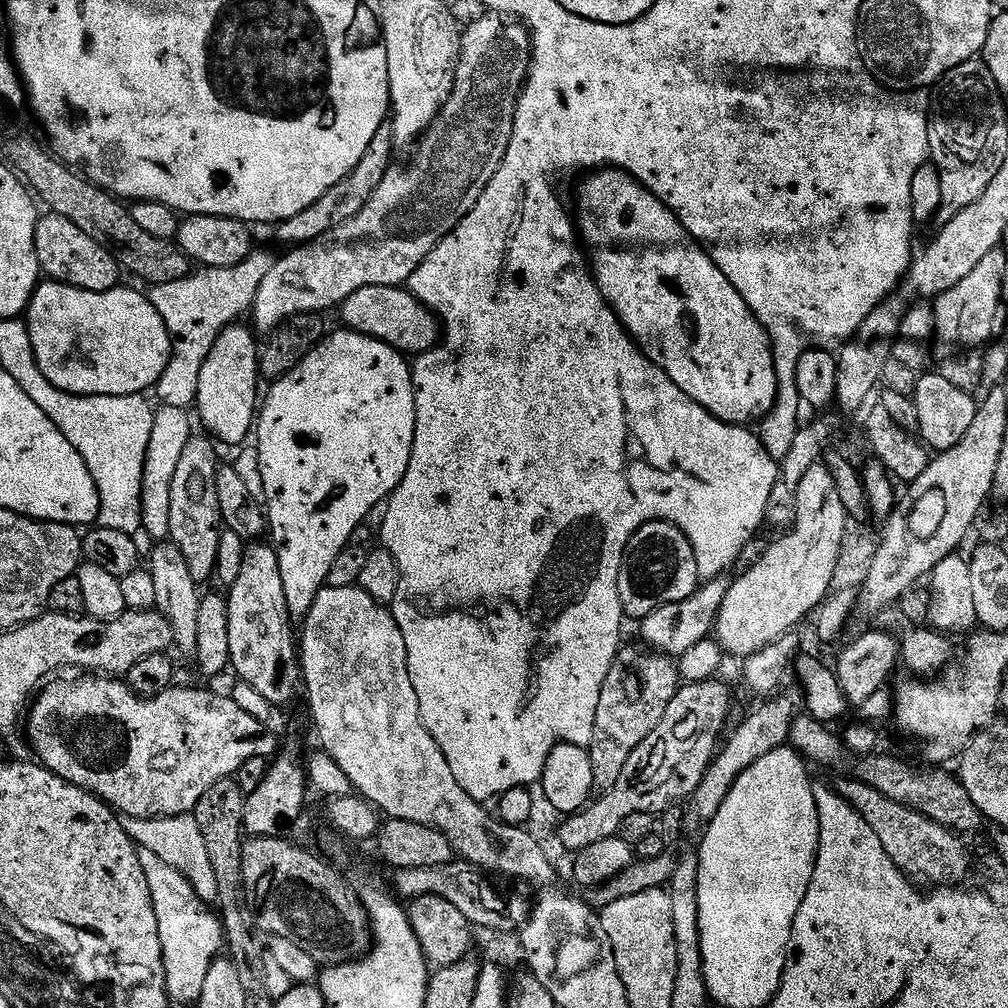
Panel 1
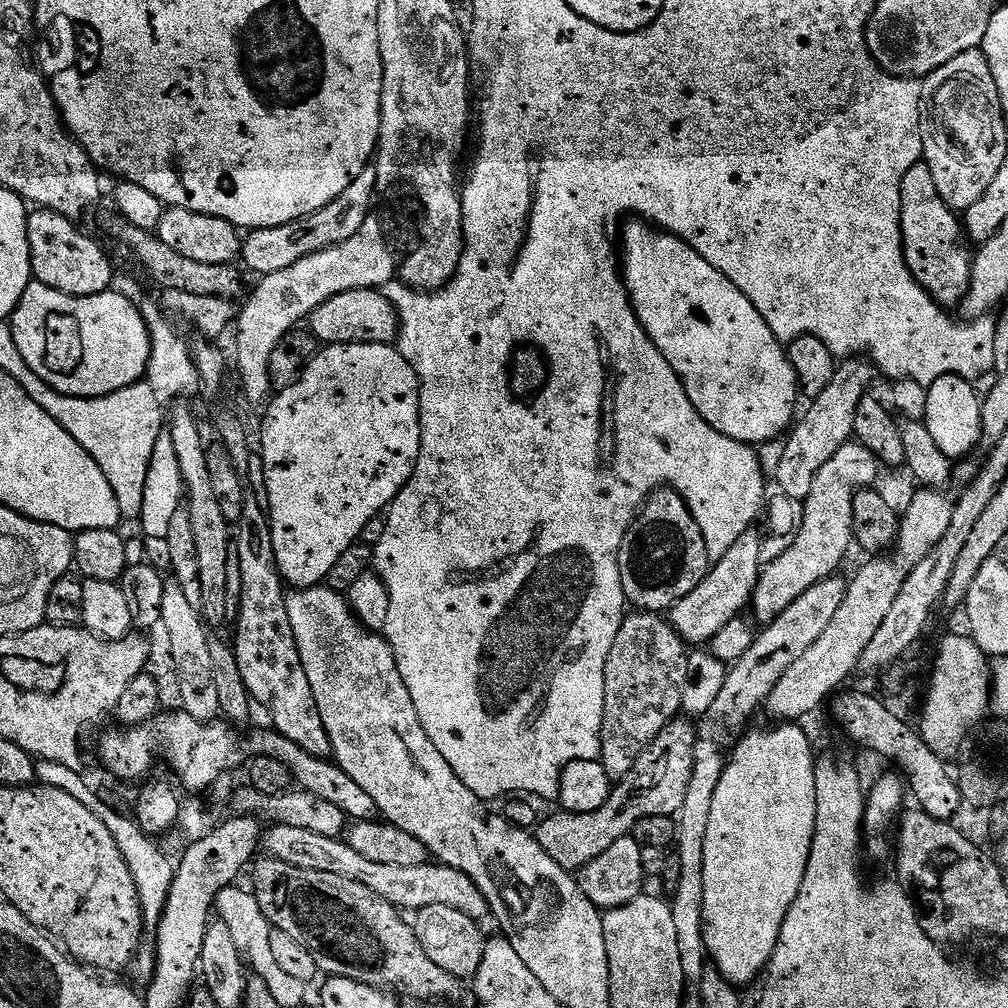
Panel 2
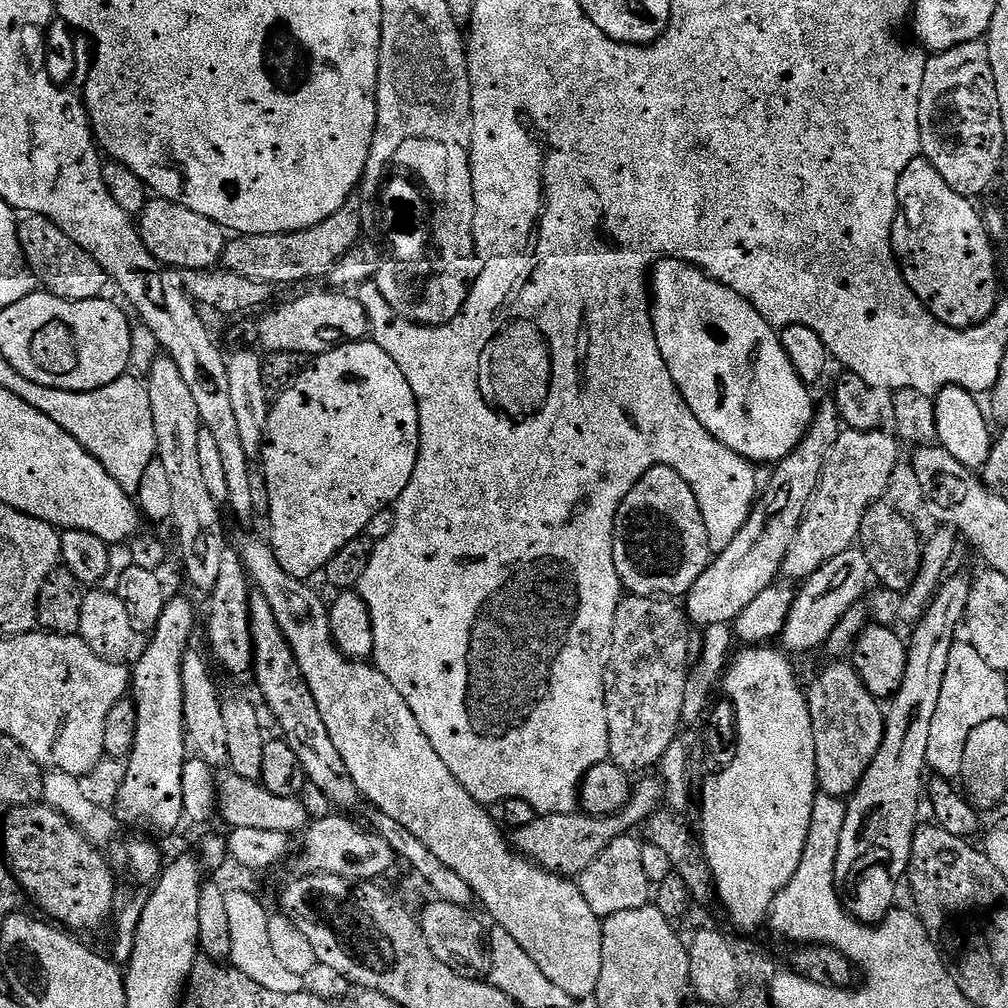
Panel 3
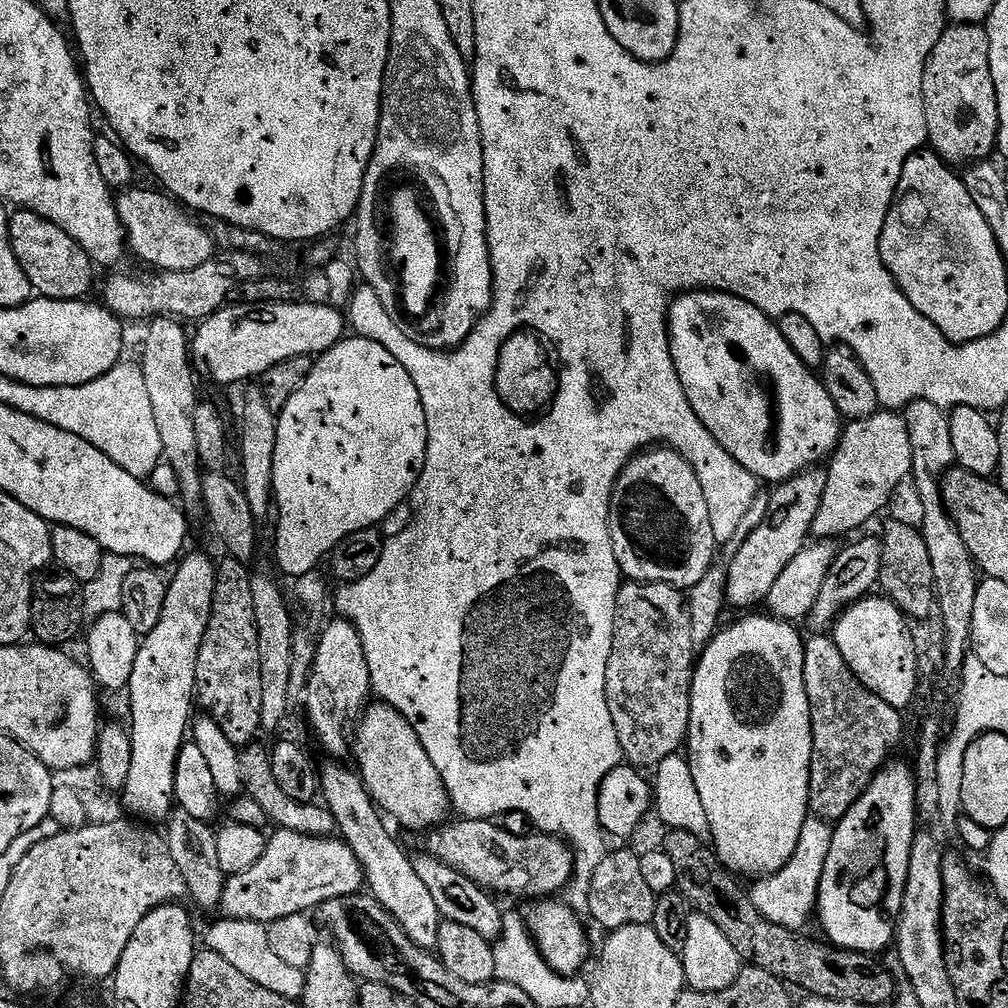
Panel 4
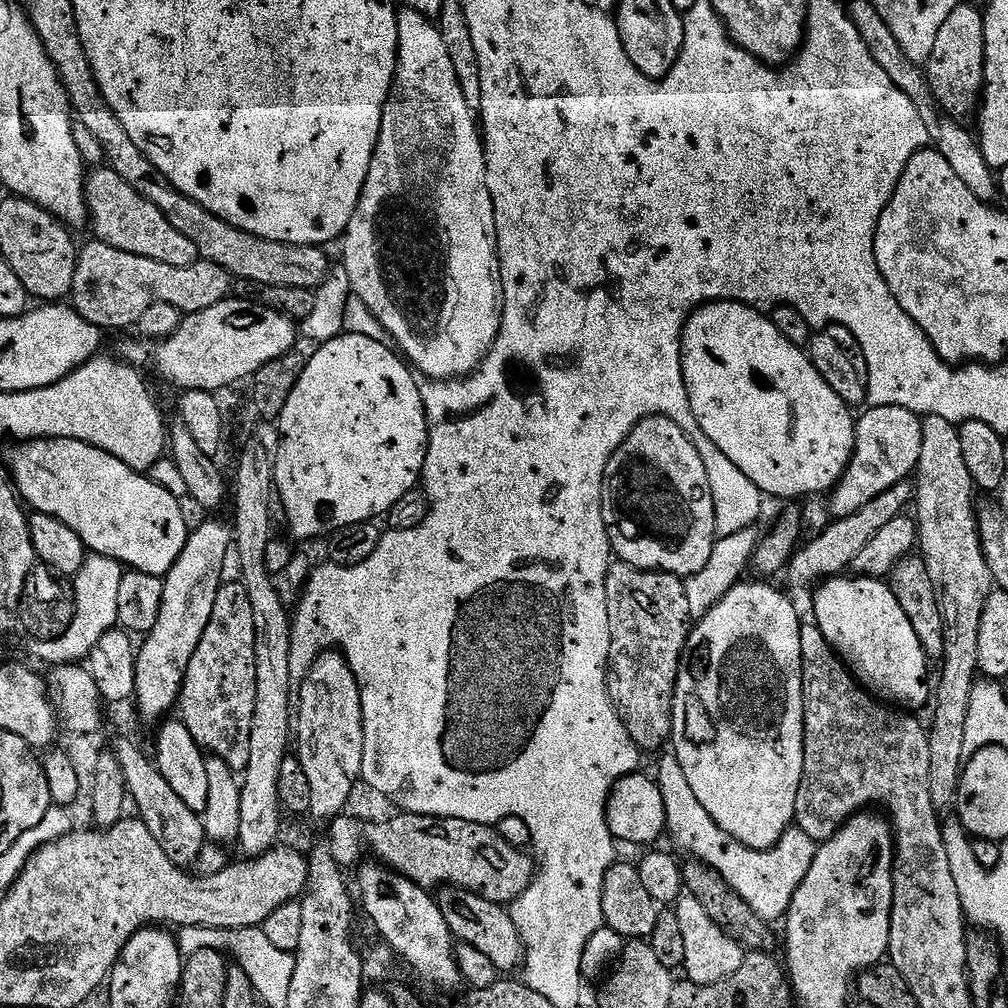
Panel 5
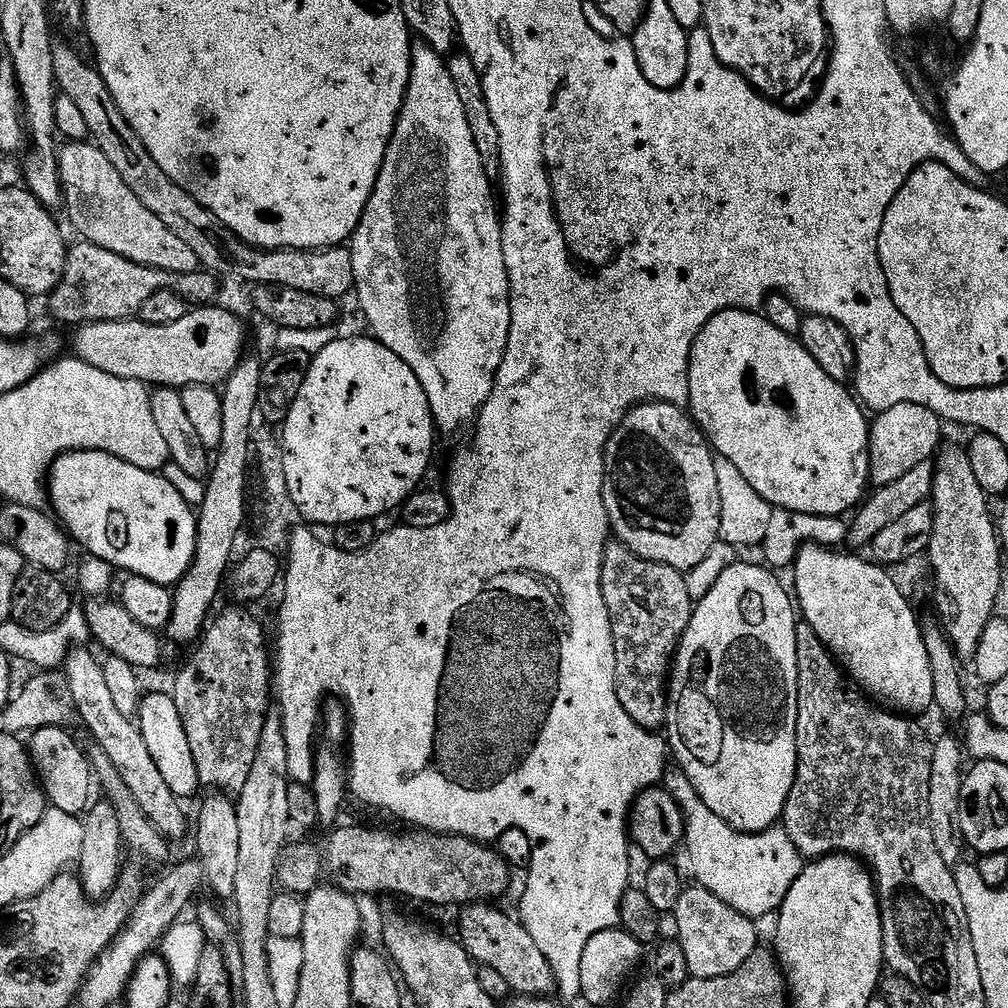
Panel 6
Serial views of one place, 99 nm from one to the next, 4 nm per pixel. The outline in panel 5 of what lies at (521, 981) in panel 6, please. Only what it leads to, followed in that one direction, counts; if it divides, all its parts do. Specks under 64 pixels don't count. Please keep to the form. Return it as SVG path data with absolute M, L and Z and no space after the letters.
M455 886L442 888L437 895L437 904L453 937L459 943L481 951L502 974L513 973L510 971L517 971L523 965L524 944L518 934L515 917L503 905L487 902L486 898Z

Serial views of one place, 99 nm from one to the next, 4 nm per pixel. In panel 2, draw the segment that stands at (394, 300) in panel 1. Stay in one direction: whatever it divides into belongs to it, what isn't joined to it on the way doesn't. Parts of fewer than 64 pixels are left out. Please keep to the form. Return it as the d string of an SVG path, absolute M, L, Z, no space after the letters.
M359 288L346 294L338 294L310 317L310 330L321 345L330 344L391 344L397 343L400 334L400 319L396 307L385 298L383 291L375 288Z

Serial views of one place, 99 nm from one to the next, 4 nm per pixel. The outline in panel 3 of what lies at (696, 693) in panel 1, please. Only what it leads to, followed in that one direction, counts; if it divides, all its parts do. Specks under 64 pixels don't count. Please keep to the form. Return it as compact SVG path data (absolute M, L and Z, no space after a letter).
M659 779L644 780L632 790L628 807L615 816L589 816L587 814L560 814L558 816L537 815L530 826L515 829L511 833L510 843L517 853L523 854L539 868L565 878L579 877L581 872L606 850L608 843L619 836L629 835L633 830L647 822L661 807L664 797L664 785Z

